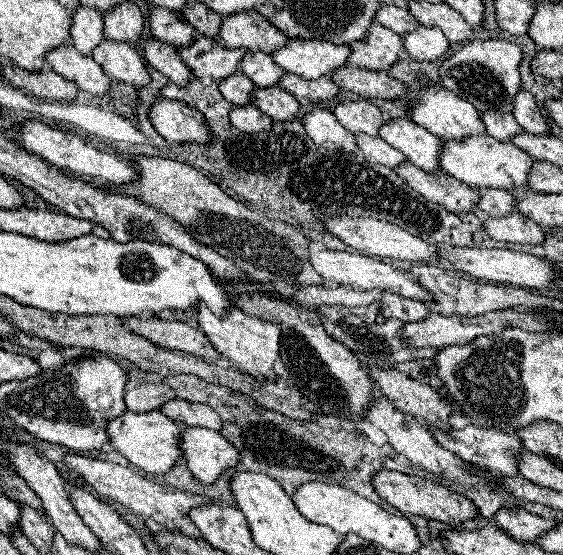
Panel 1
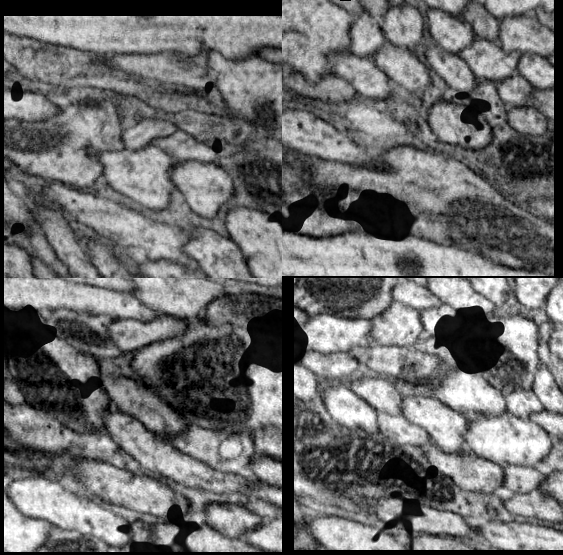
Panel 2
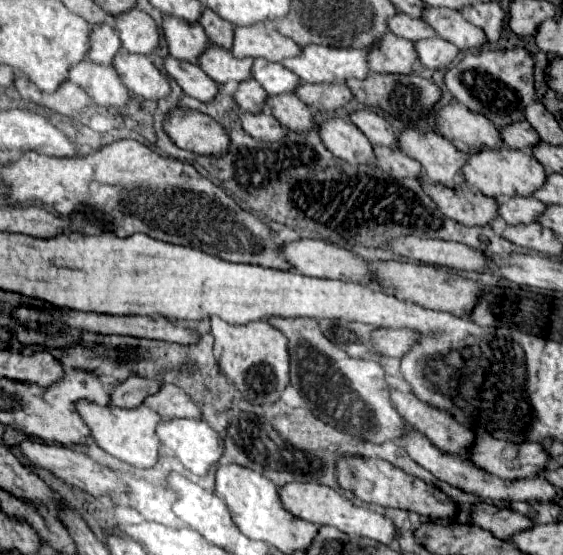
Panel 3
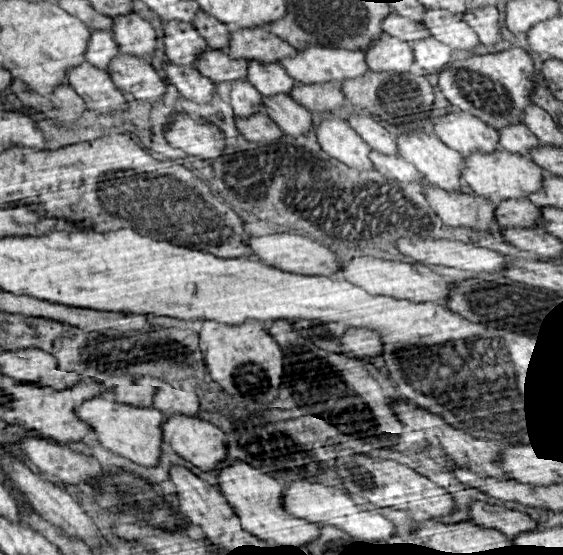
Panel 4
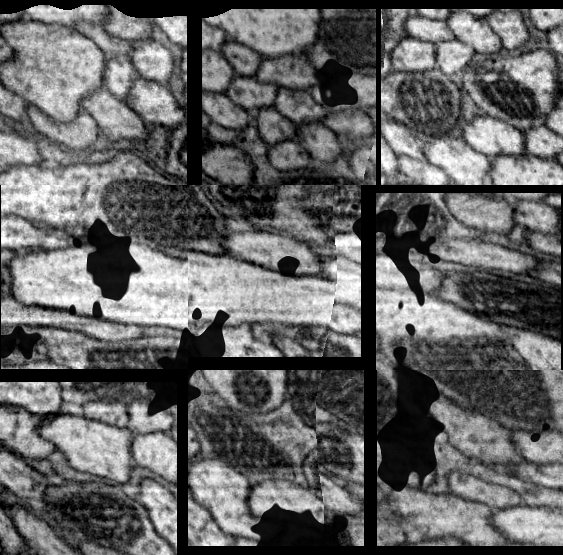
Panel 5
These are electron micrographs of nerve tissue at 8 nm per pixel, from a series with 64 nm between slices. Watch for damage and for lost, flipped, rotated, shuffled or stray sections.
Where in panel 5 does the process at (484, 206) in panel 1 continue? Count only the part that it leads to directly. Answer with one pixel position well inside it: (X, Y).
(541, 217)

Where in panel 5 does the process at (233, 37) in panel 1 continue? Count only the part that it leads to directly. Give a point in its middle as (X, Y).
(293, 73)

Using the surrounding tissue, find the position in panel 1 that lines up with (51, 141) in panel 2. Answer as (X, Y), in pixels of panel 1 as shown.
(47, 403)

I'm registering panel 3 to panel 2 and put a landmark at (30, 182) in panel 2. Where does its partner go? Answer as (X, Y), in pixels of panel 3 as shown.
(26, 444)

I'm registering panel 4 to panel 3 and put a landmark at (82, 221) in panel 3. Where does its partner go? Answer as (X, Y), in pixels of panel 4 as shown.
(71, 219)

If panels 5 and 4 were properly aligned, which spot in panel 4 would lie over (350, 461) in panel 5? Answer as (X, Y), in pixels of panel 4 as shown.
(372, 485)

